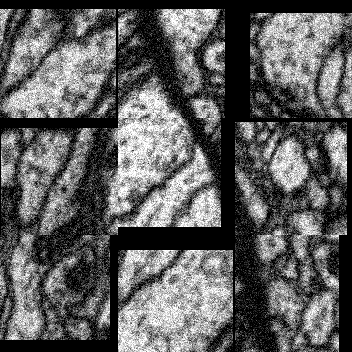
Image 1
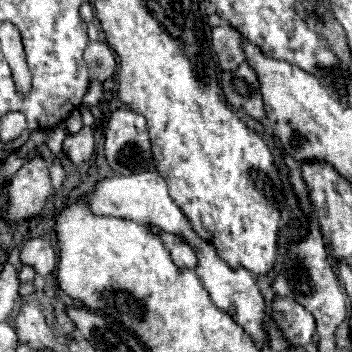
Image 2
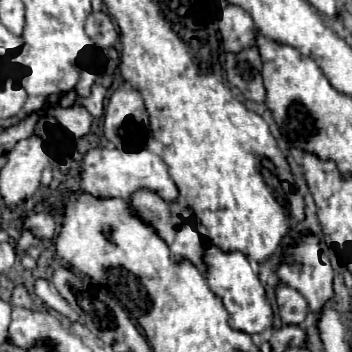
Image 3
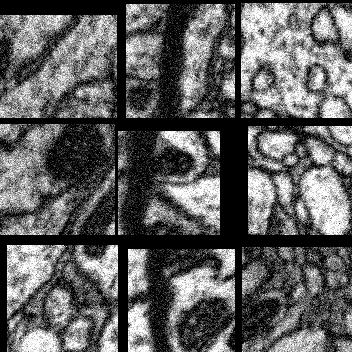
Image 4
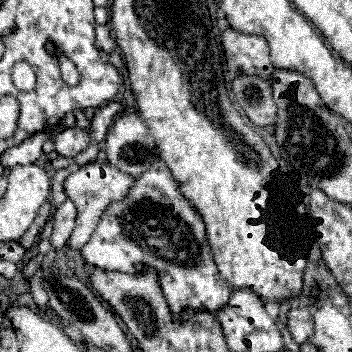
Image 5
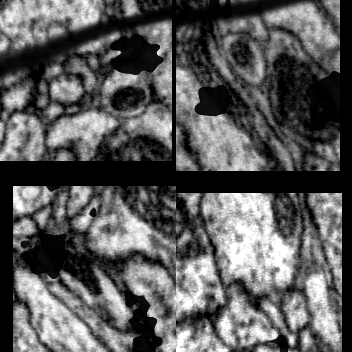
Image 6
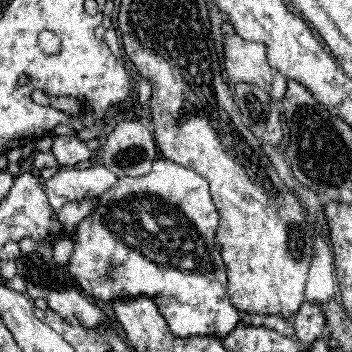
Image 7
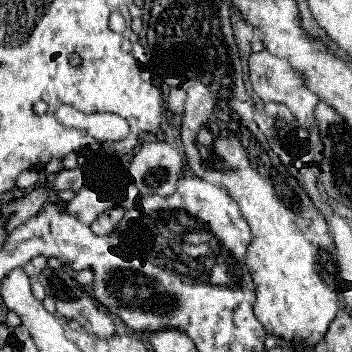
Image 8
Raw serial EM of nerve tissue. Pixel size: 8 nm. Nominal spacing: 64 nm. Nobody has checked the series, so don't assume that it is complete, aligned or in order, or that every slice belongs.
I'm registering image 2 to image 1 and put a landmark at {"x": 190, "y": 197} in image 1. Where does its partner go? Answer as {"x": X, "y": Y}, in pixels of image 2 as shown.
{"x": 172, "y": 238}

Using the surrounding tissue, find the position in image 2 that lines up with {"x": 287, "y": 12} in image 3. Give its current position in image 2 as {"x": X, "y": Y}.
{"x": 285, "y": 32}

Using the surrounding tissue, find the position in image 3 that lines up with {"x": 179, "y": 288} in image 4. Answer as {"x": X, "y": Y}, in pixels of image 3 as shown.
{"x": 156, "y": 260}

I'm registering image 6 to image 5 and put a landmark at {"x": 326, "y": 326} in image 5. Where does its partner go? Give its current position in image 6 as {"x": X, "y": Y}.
{"x": 318, "y": 313}

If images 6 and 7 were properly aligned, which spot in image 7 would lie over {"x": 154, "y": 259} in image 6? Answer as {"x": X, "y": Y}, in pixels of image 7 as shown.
{"x": 140, "y": 281}

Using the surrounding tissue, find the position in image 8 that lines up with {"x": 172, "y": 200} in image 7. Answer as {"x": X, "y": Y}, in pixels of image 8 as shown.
{"x": 200, "y": 217}

